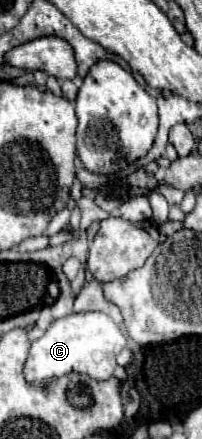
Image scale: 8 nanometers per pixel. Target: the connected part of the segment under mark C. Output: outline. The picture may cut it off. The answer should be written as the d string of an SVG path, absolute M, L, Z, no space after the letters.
M73 313L69 317L57 319L29 349L25 361L25 381L33 383L33 387L45 389L49 383L47 379L57 379L69 373L83 373L91 379L105 381L113 377L117 367L115 359L119 351L125 347L127 335L125 331L111 321L105 313Z

